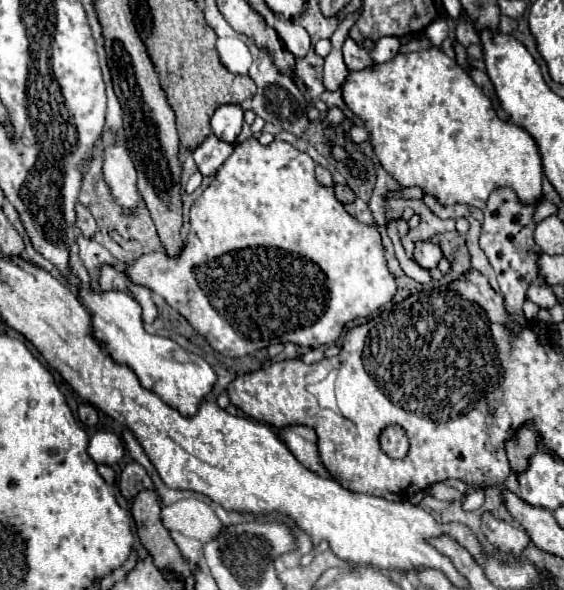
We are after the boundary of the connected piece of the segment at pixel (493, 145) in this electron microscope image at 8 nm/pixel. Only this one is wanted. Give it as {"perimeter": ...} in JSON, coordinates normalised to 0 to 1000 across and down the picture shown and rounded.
{"perimeter":[[[778,29],[773,36],[766,37],[754,49],[754,61],[764,69],[762,80],[752,83],[752,86],[738,86],[738,90],[706,90],[706,97],[699,97],[695,103],[688,107],[677,107],[677,110],[660,110],[645,120],[628,120],[617,127],[617,134],[610,137],[606,144],[606,161],[610,161],[610,171],[613,178],[628,188],[628,195],[635,195],[638,202],[645,202],[645,222],[649,222],[649,232],[660,239],[663,246],[663,256],[677,276],[677,283],[706,307],[713,310],[716,317],[748,317],[752,327],[762,327],[770,334],[777,334],[777,341],[784,347],[805,347],[805,344],[823,344],[823,347],[833,347],[833,351],[851,351],[858,354],[862,351],[862,334],[883,320],[883,314],[897,314],[904,320],[911,320],[918,327],[918,334],[933,344],[943,344],[947,337],[961,334],[961,269],[957,269],[957,259],[954,259],[954,249],[950,249],[950,239],[918,212],[908,212],[908,208],[897,208],[890,205],[879,188],[872,185],[872,175],[869,168],[855,158],[855,151],[837,137],[837,131],[809,107],[809,100],[794,97],[780,80],[784,80],[784,69],[794,63],[794,42],[789,31]]]}

